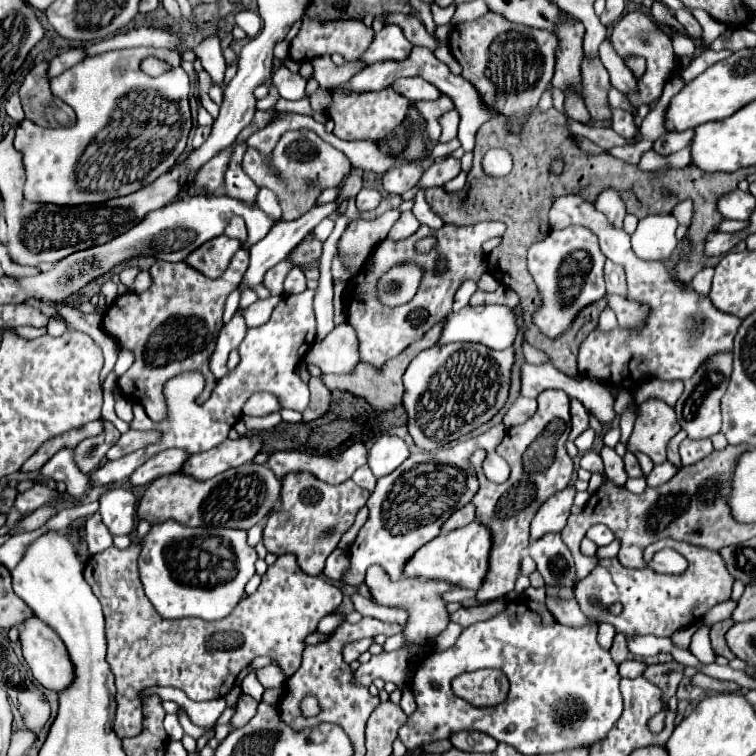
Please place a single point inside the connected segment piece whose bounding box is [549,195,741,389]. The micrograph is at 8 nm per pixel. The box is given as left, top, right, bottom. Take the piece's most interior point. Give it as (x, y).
(683, 329)

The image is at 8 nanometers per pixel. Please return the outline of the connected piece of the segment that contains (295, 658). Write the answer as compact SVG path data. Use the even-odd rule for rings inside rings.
M133 543L129 549L123 551L117 547L109 547L105 553L93 555L85 565L85 581L91 585L95 597L103 605L105 633L107 633L107 661L111 665L117 685L115 733L121 739L137 736L143 730L142 702L139 701L139 693L145 687L151 685L177 687L185 691L187 697L193 701L221 699L235 687L239 673L259 655L271 657L283 669L285 675L293 675L301 663L305 637L317 629L317 623L325 615L335 613L341 605L341 591L335 585L329 585L321 577L305 575L293 555L281 555L273 565L269 565L259 589L253 595L239 601L239 605L233 609L229 617L219 621L201 621L191 617L181 621L169 621L157 617L157 611L153 609L153 605L149 605L149 599L141 589L141 581L137 577L137 553L139 553L137 543Z

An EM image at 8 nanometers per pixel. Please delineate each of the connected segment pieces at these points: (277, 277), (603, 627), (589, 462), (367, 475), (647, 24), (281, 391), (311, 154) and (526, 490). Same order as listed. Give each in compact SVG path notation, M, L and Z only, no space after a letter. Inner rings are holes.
M285 259L285 261L277 263L273 269L269 269L263 285L271 291L271 295L283 295L283 281L293 267L295 267L295 263L291 259Z
M601 623L601 625L599 625L599 631L597 631L597 641L599 641L599 645L601 645L603 649L611 649L611 645L613 645L613 637L615 637L615 629L613 629L613 625L609 625L609 623Z
M589 451L581 457L581 469L587 469L587 471L603 471L601 469L601 463L599 463L599 453L595 451Z
M365 465L363 469L359 469L359 471L355 471L351 479L353 479L359 487L369 489L369 491L373 491L373 487L375 487L375 483L377 483L377 477L373 475L373 471L371 471L367 465Z
M635 9L627 15L623 15L611 29L611 35L609 35L609 41L613 45L613 49L617 51L617 55L621 59L627 59L627 57L645 57L647 59L647 69L643 73L641 79L637 79L637 89L627 93L627 99L631 103L631 107L639 109L641 105L651 105L655 103L661 93L663 93L663 87L665 83L669 81L671 73L673 73L673 65L675 65L675 51L673 51L673 45L669 35L665 35L661 31L661 27L657 25L657 21L649 15L645 15L643 11Z
M307 289L299 295L283 295L279 305L273 309L271 319L255 329L247 329L245 341L241 341L241 361L239 365L229 373L229 377L223 377L217 381L217 389L213 395L203 403L197 405L195 401L189 401L187 395L183 397L181 393L181 379L187 377L175 375L165 383L165 403L167 403L167 417L163 421L151 421L141 405L133 405L133 421L131 429L161 429L165 433L165 439L161 439L161 445L151 445L147 449L141 449L137 453L125 455L115 461L105 461L105 465L97 467L95 471L89 473L91 487L103 487L109 483L125 483L129 481L133 469L141 467L149 457L155 453L169 449L169 447L179 447L189 453L203 453L219 445L221 441L227 439L229 429L241 419L241 409L243 403L257 391L269 391L277 393L281 397L281 405L285 409L295 409L295 411L305 411L309 405L309 387L295 375L295 367L301 363L305 351L315 341L315 313L313 313L313 299L315 291Z
M299 129L283 133L269 157L249 147L243 157L243 171L257 183L257 187L269 187L273 193L277 193L283 213L289 213L289 205L297 205L297 213L289 213L291 221L309 211L317 199L317 193L309 193L309 197L299 195L301 181L305 181L305 177L313 177L313 181L321 181L321 185L337 187L341 185L343 177L349 173L349 159L341 151L325 143L317 133L309 129Z
M549 389L537 397L539 409L537 413L525 421L523 425L511 427L497 447L497 453L509 463L511 475L505 483L491 483L483 473L483 459L485 451L479 451L471 457L471 465L479 477L479 491L473 497L477 505L477 519L489 525L493 533L493 553L489 565L489 577L485 577L485 585L477 591L479 601L499 599L513 591L515 581L521 573L521 553L529 545L529 523L537 513L539 505L545 503L549 497L565 489L573 479L573 459L569 457L565 443L567 437L573 441L589 427L589 413L583 409L581 401L571 399L571 417L569 417L569 397L563 391ZM573 421L573 429L571 429ZM571 431L571 435L569 435Z

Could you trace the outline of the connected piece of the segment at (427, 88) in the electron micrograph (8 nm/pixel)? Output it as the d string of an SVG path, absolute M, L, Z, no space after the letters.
M401 77L391 87L409 101L435 101L441 97L441 91L421 77Z

